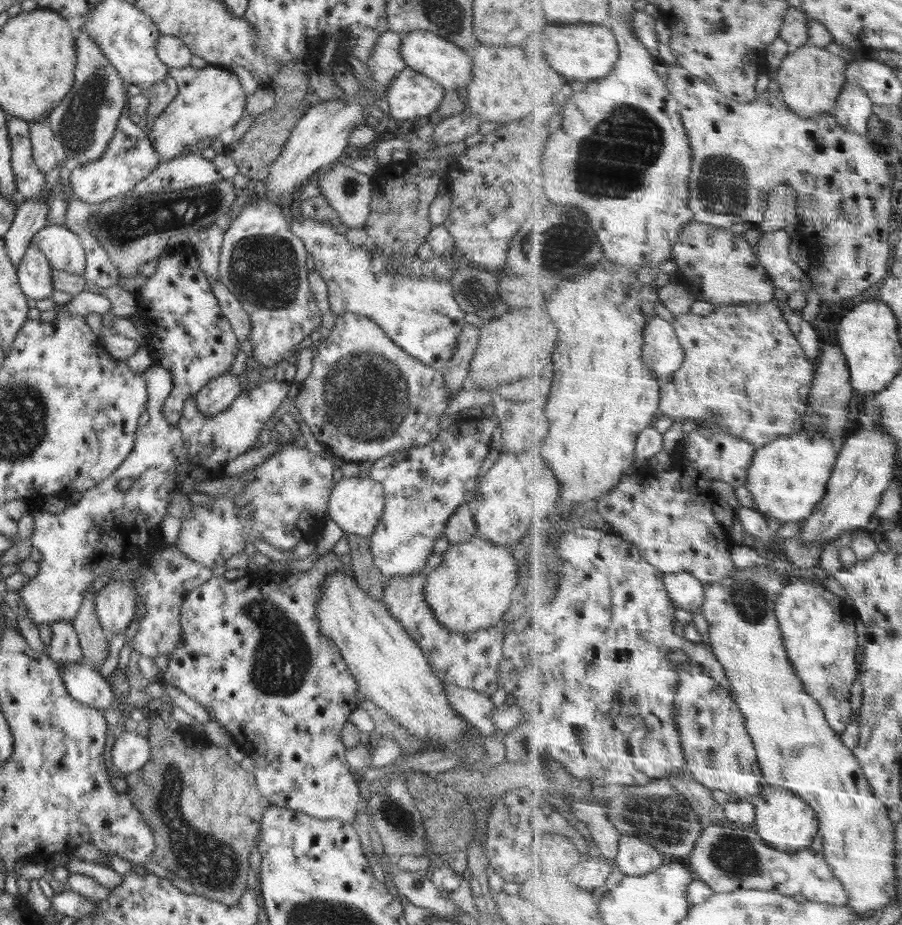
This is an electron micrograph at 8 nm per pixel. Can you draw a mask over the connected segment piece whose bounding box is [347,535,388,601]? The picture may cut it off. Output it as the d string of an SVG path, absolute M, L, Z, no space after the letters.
M349 535L347 539L350 546L352 570L359 586L374 599L382 600L388 578L380 574L380 569L374 564L370 552L370 537Z

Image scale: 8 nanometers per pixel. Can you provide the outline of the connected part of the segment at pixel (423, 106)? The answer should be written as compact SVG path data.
M407 66L388 84L385 100L390 105L389 114L405 122L429 116L442 104L444 90L435 80Z

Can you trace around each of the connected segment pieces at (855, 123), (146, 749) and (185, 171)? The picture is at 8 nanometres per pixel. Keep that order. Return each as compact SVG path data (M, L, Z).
M847 83L833 114L848 131L869 136L871 118L875 114L875 103L862 85Z
M123 729L120 736L114 739L110 765L117 774L126 777L150 760L151 748L147 737Z
M186 153L174 158L174 160L166 160L159 162L158 166L148 176L132 189L132 192L126 195L146 196L149 193L174 192L184 189L190 189L202 185L210 185L222 178L214 168L211 160L206 160L201 154Z

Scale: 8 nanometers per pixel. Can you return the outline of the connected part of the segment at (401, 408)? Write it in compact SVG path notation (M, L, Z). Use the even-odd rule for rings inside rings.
M350 312L336 316L330 336L318 342L312 372L299 386L294 406L318 443L326 446L334 457L358 464L435 440L441 431L440 418L457 394L452 389L448 391L442 372L409 356L366 316Z

